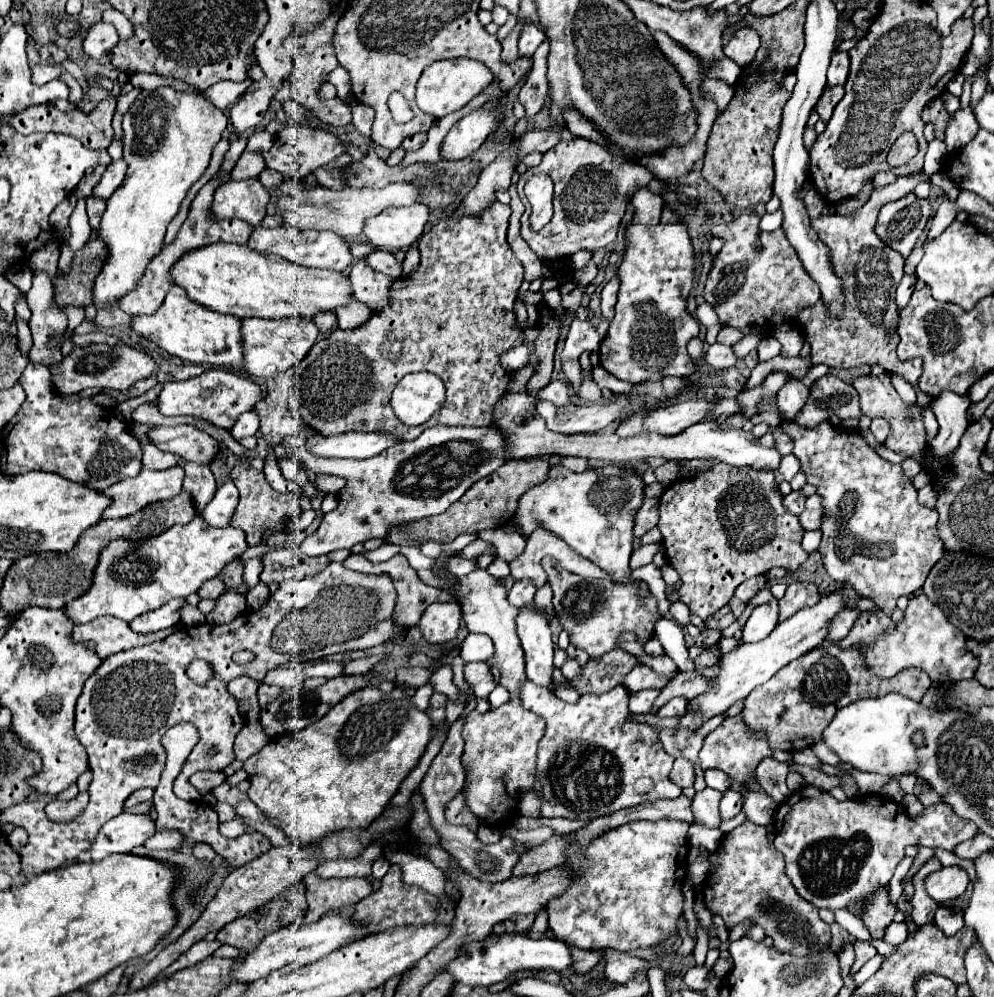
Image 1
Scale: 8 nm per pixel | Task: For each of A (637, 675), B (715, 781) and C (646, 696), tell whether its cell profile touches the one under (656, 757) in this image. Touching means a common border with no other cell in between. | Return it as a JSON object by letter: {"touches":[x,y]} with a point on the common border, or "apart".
{"A":{"touches":[626,689]},"B":"apart","C":{"touches":[628,704]}}

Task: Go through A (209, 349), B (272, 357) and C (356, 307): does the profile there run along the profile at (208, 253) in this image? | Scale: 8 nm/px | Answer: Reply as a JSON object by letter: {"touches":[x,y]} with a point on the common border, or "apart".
{"A":{"touches":[205,306]},"B":{"touches":[277,318]},"C":{"touches":[343,304]}}

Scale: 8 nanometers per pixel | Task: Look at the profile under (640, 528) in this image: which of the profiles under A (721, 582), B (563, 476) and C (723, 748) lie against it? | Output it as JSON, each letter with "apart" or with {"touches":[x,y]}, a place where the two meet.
{"A":{"touches":[658,512]},"B":{"touches":[635,517]},"C":"apart"}

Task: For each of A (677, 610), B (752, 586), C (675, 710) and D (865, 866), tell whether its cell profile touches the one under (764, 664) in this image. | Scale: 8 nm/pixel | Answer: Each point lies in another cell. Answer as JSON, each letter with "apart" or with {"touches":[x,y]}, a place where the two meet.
{"A":"apart","B":"apart","C":{"touches":[685,708]},"D":"apart"}

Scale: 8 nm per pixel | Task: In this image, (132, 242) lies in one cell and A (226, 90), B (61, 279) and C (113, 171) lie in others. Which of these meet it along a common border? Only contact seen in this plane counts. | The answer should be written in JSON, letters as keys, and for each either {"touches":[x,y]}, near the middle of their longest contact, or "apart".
{"A":{"touches":[212,102]},"B":{"touches":[101,267]},"C":{"touches":[123,179]}}

